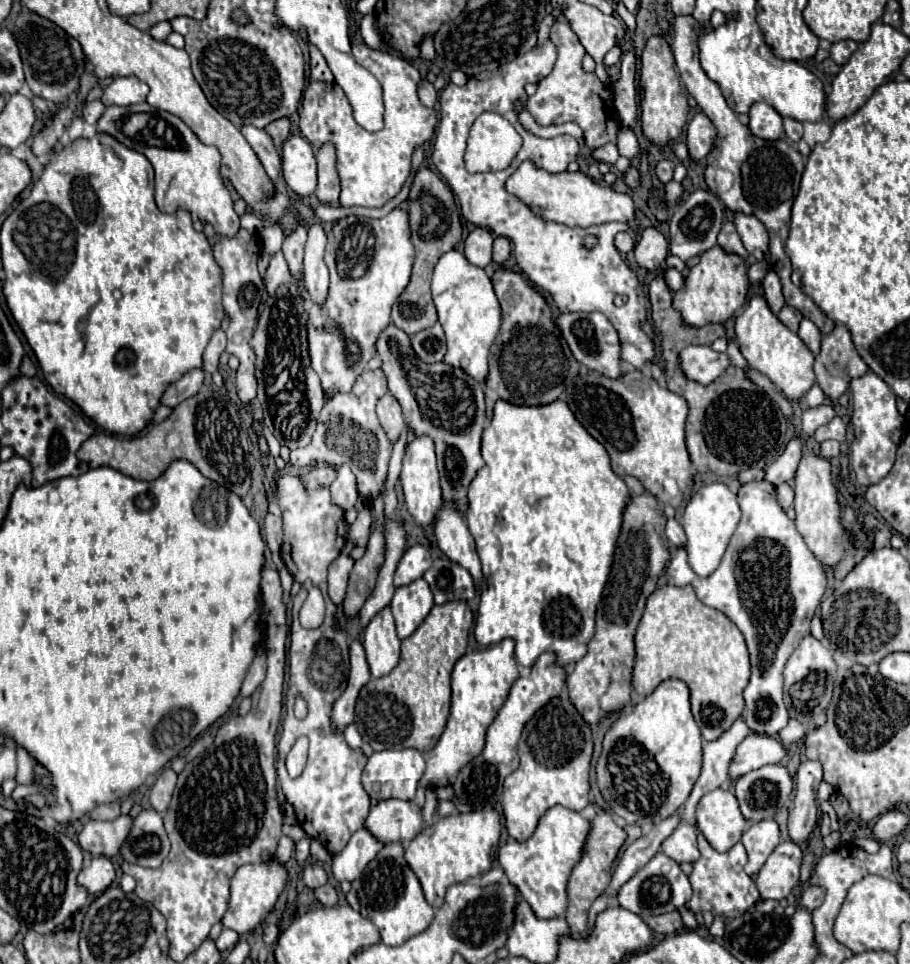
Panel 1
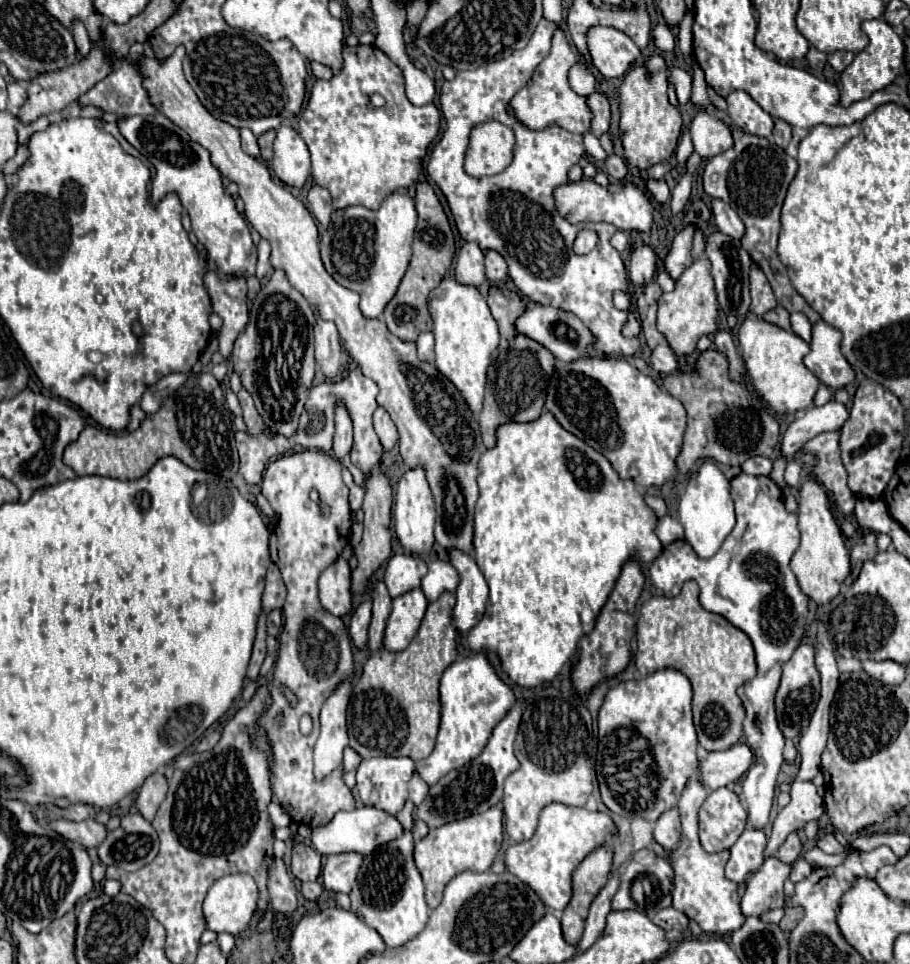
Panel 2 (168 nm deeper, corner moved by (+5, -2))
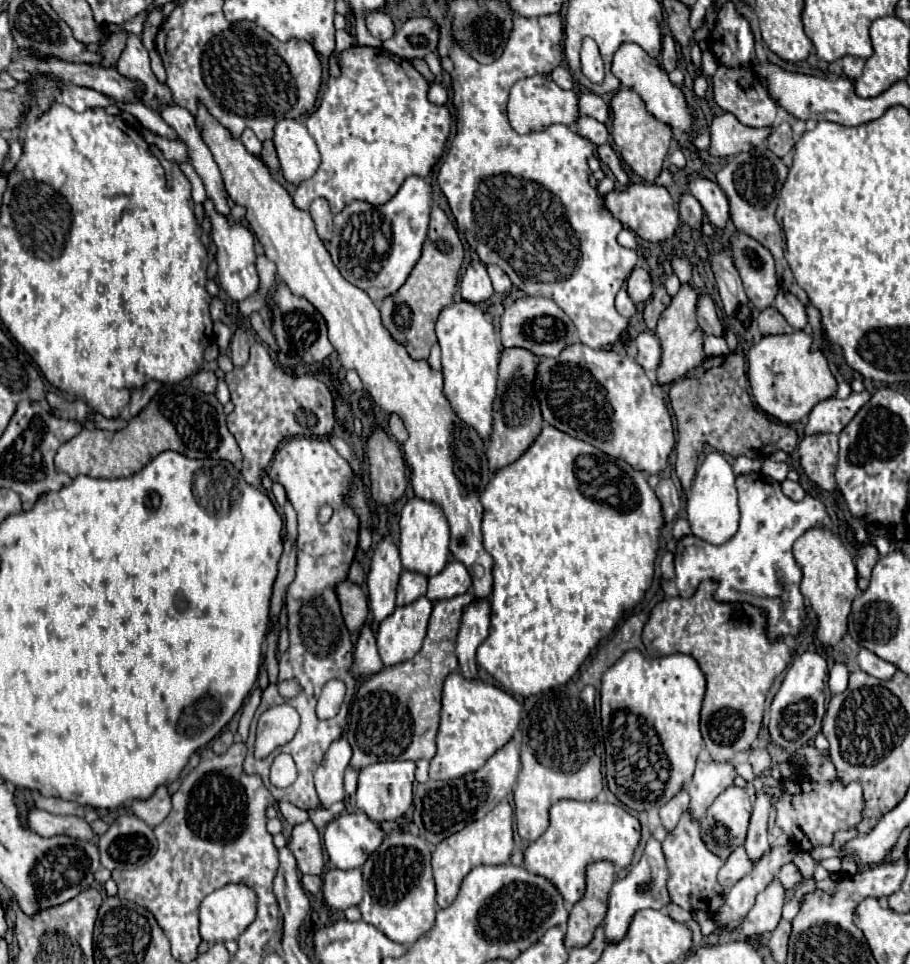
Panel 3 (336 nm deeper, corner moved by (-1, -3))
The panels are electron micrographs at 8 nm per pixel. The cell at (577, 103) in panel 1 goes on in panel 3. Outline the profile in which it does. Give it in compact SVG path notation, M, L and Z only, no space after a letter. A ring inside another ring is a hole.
M533 75L521 79L513 85L509 97L509 123L517 133L535 133L543 131L549 125L563 123L575 125L579 119L579 95L575 91L561 89L551 75Z

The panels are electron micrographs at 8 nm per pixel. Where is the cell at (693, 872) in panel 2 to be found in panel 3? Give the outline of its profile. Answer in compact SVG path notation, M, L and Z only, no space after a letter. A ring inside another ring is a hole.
M687 809L681 817L681 821L677 823L677 827L673 829L673 833L667 835L667 839L663 841L663 853L667 859L667 867L669 867L669 881L667 881L667 889L671 895L671 901L687 911L705 911L711 919L715 919L715 915L721 913L721 907L725 903L725 891L717 881L717 871L723 867L723 859L713 855L705 843L701 841L701 829L699 829L699 821L693 817L693 811Z

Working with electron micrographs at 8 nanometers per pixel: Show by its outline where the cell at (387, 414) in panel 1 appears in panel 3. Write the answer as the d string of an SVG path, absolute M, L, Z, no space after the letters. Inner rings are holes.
M391 415L389 417L389 433L399 441L399 443L405 443L407 441L407 429L401 421L399 415Z

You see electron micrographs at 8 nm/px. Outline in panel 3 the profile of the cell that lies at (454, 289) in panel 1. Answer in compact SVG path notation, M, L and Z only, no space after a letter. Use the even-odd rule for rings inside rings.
M455 301L447 305L437 319L437 339L443 353L445 395L449 397L457 415L473 425L487 441L491 435L491 413L497 389L497 363L499 341L491 321L485 317L481 305L471 301Z

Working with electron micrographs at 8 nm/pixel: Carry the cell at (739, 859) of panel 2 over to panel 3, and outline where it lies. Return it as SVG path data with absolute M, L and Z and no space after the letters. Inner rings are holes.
M737 847L737 849L729 855L729 859L725 861L725 865L721 867L717 879L719 879L721 887L723 887L725 891L729 891L741 877L749 875L751 869L753 869L753 861L749 861L749 857L747 857L747 853L745 853L745 847Z

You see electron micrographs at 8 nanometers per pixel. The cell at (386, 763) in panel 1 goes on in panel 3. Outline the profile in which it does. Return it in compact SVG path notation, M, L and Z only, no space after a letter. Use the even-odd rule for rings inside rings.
M385 761L385 763L373 763L361 769L359 773L359 785L357 785L357 807L373 817L377 823L383 821L395 821L405 815L405 811L411 807L411 785L415 775L415 761Z

